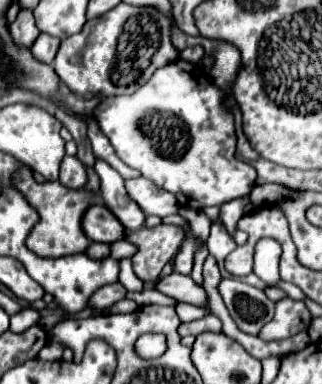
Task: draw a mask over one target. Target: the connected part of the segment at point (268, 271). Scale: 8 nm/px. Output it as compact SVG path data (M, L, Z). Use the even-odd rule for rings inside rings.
M276 240L260 242L256 246L254 254L254 272L258 278L262 278L268 286L276 286L280 282L278 272L278 260L280 260L280 244Z

